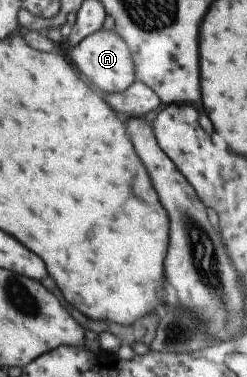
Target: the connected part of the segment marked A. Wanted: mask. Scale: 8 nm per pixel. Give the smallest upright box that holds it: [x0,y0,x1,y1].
[69,28,137,95]

